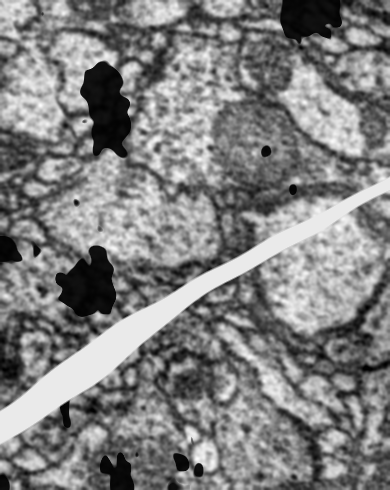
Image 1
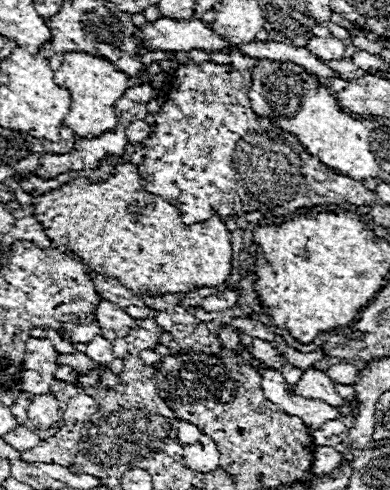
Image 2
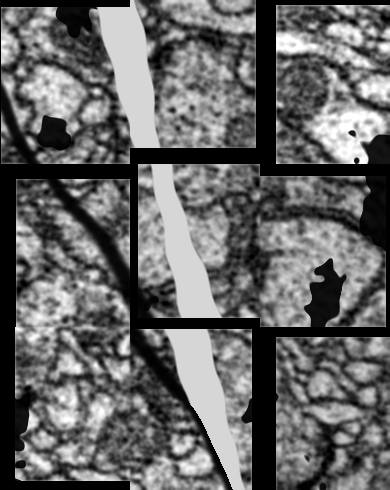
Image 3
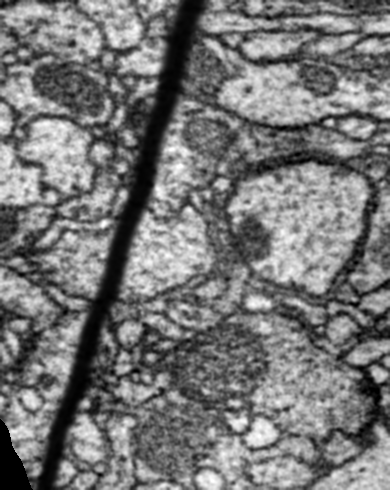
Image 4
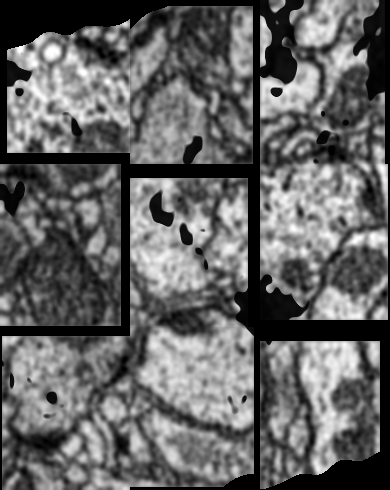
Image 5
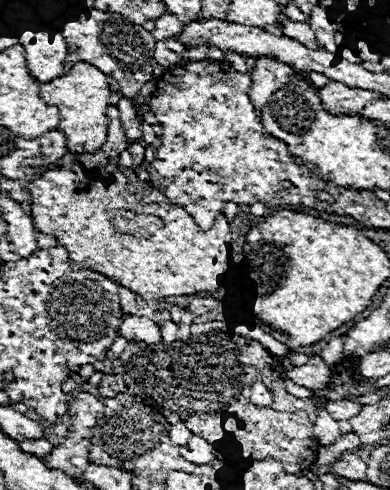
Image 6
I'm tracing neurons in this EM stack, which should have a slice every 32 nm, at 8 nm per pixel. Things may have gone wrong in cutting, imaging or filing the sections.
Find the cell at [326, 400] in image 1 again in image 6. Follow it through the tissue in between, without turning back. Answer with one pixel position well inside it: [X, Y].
[316, 376]

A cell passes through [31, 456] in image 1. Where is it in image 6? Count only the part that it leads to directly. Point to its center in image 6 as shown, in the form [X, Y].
[35, 447]

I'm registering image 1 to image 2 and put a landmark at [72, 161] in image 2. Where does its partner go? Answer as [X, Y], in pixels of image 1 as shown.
[72, 162]

